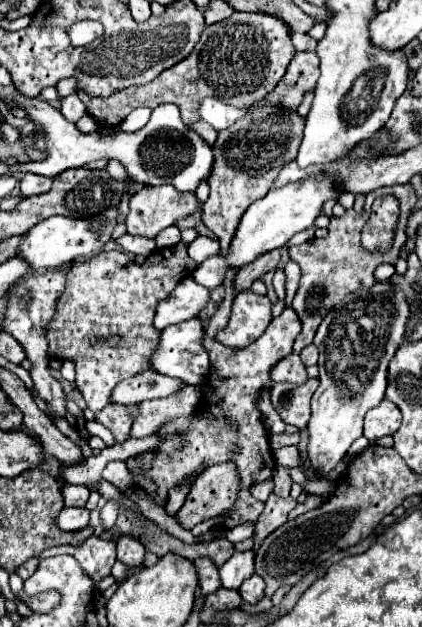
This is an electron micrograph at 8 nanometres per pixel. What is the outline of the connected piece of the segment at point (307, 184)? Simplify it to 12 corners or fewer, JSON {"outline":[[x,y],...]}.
{"outline":[[328,171],[270,189],[246,209],[228,257],[192,277],[208,289],[228,267],[314,227],[344,191]]}

